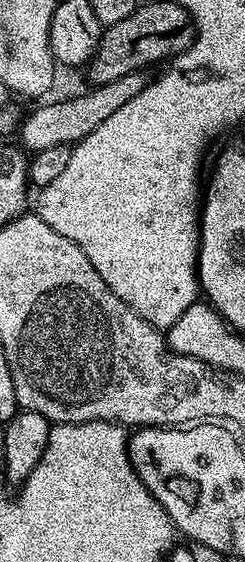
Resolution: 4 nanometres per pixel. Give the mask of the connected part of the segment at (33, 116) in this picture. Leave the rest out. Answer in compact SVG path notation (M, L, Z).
M135 71L126 73L126 77L118 77L101 87L93 86L88 89L92 91L86 92L85 95L64 99L61 103L44 103L37 111L32 111L29 115L27 112L23 116L18 132L18 140L20 139L21 143L19 146L25 152L35 153L42 149L54 149L54 145L66 147L83 143L86 136L94 133L94 129L98 129L98 125L102 125L102 121L110 117L110 113L122 109L122 105L126 105L130 97L136 97L138 93L142 93L142 89L149 81L149 76L144 71Z

